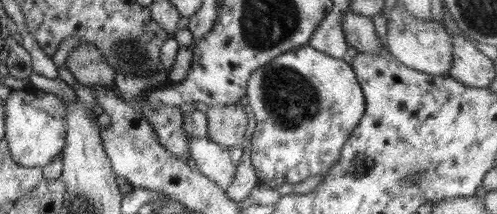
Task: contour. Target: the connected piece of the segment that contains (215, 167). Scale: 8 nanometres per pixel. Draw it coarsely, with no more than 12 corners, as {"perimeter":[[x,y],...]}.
{"perimeter":[[190,138],[197,169],[225,190],[234,182],[243,146]]}

